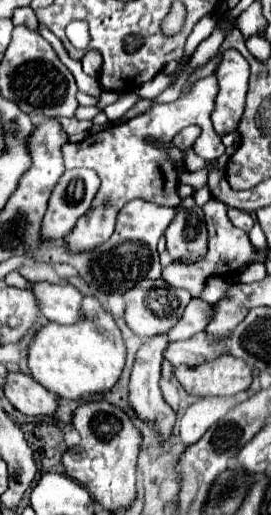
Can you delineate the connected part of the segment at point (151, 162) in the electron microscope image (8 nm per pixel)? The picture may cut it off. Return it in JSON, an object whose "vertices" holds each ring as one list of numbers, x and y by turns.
{"vertices":[[204,77,198,79,190,93,186,97,176,99,174,103,166,105,154,105,150,111,144,115,138,115,130,121,118,123,114,127,108,127,100,133,90,133,84,141,80,143,66,143,62,145,62,159,66,169,78,169,78,167,88,167,94,169,100,177,100,191,92,203,90,213,82,215,78,219,78,225,74,231,68,233,64,239,68,249,72,253,94,249,100,243,104,243,112,233,114,233,114,223,118,211,132,199,144,199,144,201,154,201,156,205,164,207,176,207,180,205,180,195,178,195,178,173,176,165,172,163,170,155,166,149,158,147,162,143,172,143,174,135,188,127,188,125,198,125,202,129,200,137,192,145,192,151,204,161,218,159,226,147,222,145,220,137,214,133,210,125,210,109,214,109,214,93,218,91,216,77]]}

